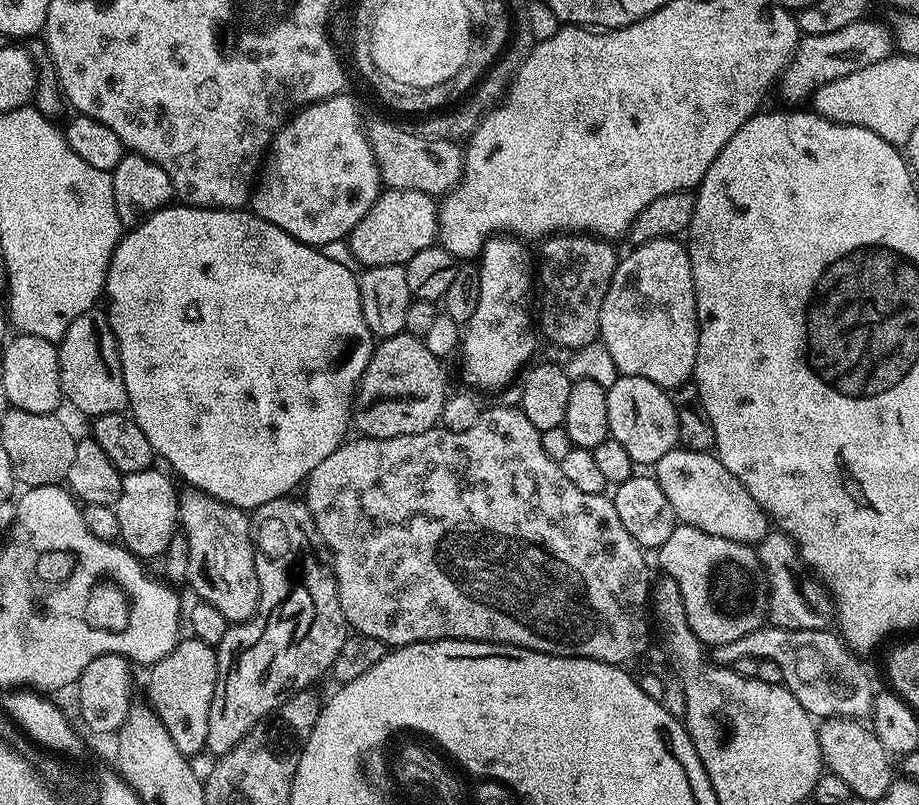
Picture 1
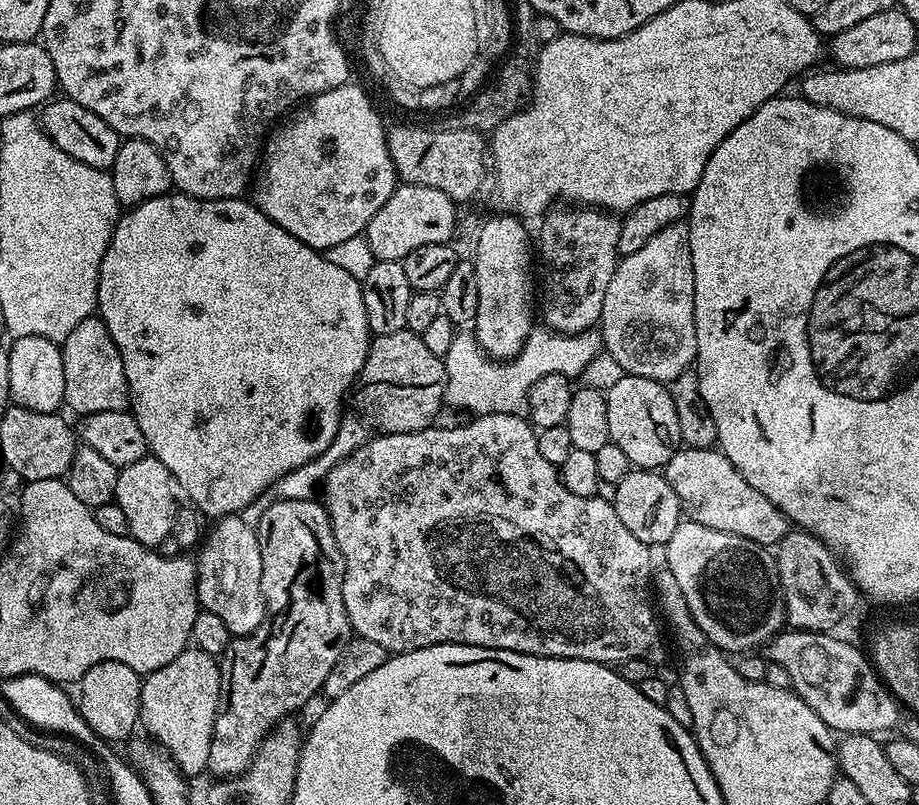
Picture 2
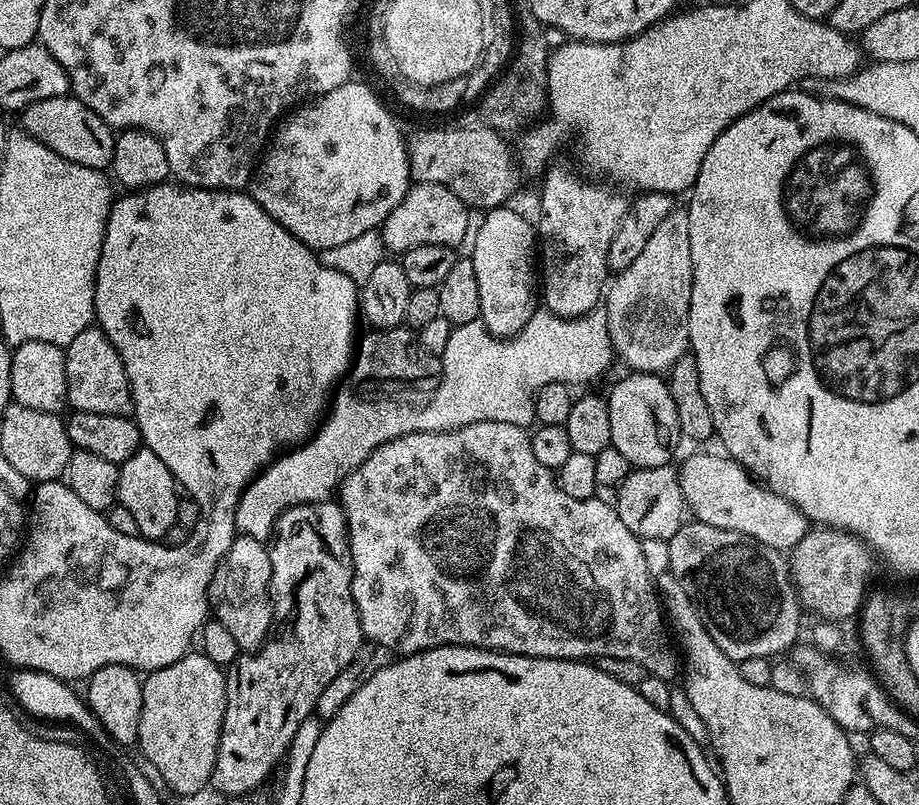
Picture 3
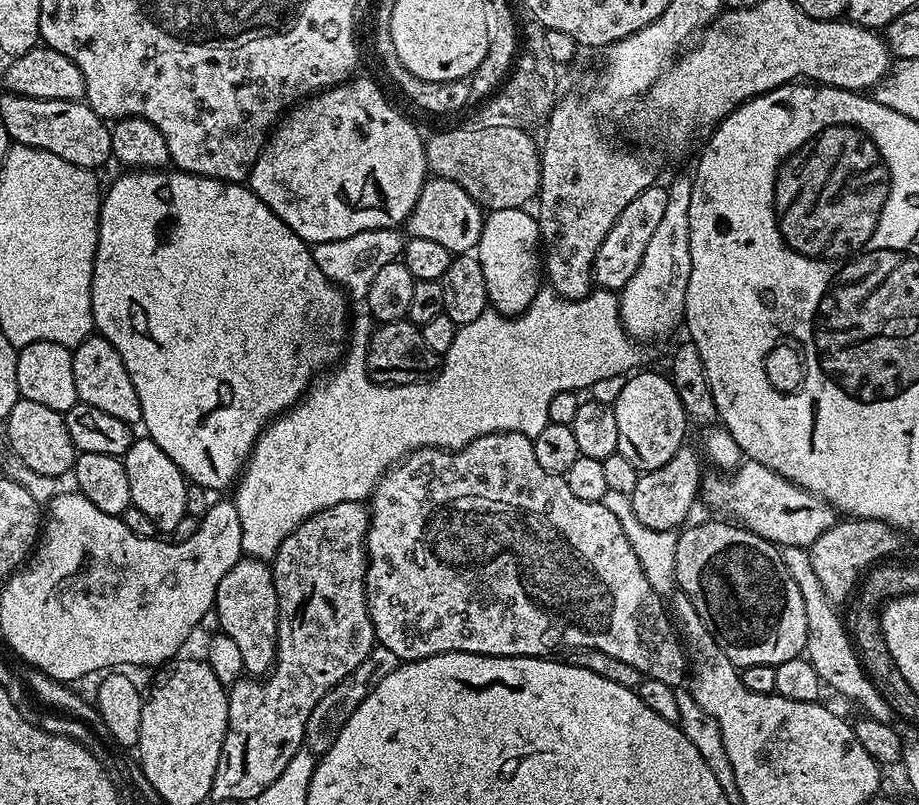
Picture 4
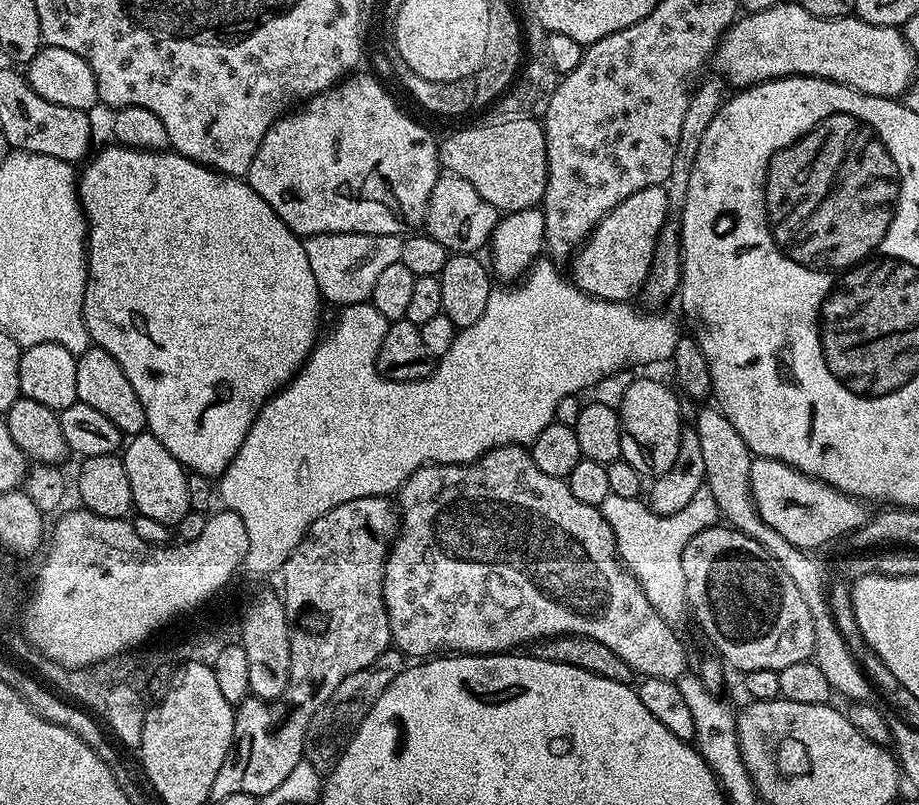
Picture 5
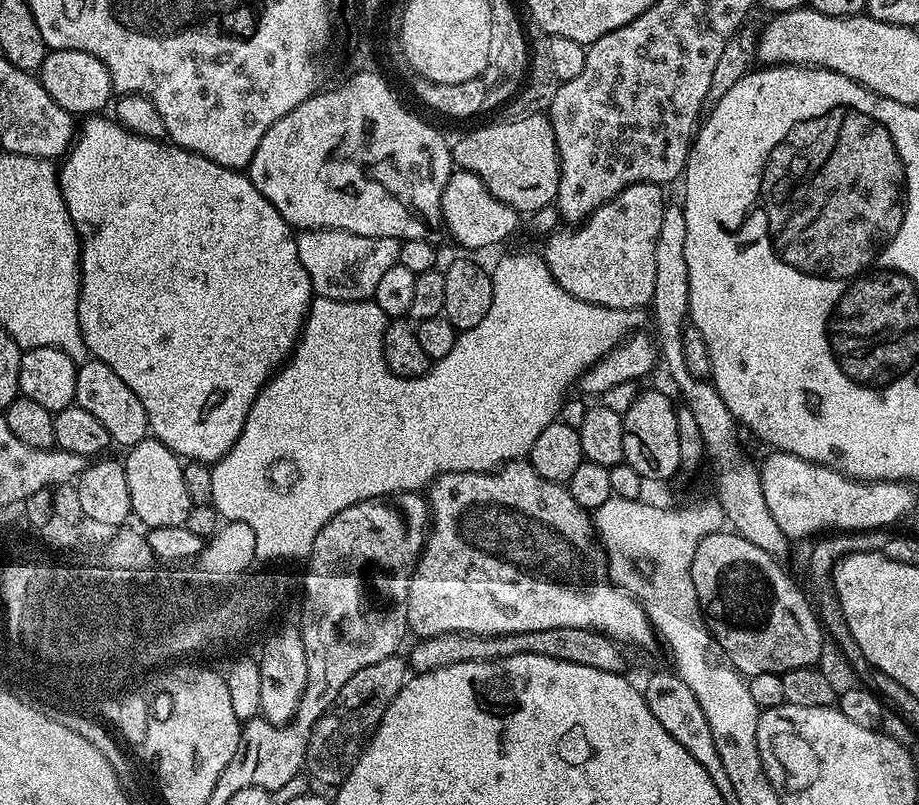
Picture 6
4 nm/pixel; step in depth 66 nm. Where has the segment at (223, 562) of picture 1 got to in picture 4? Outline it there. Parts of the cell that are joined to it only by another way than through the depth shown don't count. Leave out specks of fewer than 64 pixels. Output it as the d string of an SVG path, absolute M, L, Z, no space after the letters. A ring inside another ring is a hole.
M242 558L230 570L226 570L226 578L218 582L214 617L220 623L219 631L225 636L234 638L234 643L242 653L244 672L252 678L263 678L272 670L276 662L276 627L278 626L278 598L276 588L272 585L272 569L263 560Z

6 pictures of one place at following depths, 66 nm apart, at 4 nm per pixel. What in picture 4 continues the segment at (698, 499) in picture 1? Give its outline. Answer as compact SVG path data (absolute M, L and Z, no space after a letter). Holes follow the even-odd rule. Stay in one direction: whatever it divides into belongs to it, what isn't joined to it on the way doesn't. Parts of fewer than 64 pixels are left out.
M745 459L731 475L712 475L716 476L705 475L700 485L703 503L713 513L723 514L739 522L748 531L758 534L763 540L768 540L781 549L786 547L809 549L819 536L826 534L838 523L838 513L828 501L821 500L819 496L807 492L797 484L791 484L774 470L753 460Z

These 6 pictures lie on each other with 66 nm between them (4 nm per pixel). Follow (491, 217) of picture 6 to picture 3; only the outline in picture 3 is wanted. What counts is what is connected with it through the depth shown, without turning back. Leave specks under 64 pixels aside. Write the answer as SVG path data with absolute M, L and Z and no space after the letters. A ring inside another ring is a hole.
M416 182L409 187L407 194L402 198L402 202L398 202L398 206L394 206L394 210L390 210L390 214L384 219L384 223L380 225L378 233L385 249L389 253L396 252L392 254L403 254L403 252L410 250L414 246L426 246L427 244L460 246L460 243L464 240L464 235L466 235L466 240L470 232L468 215L470 215L468 205L460 201L458 194L446 190L446 186L434 182L426 182L425 184Z

